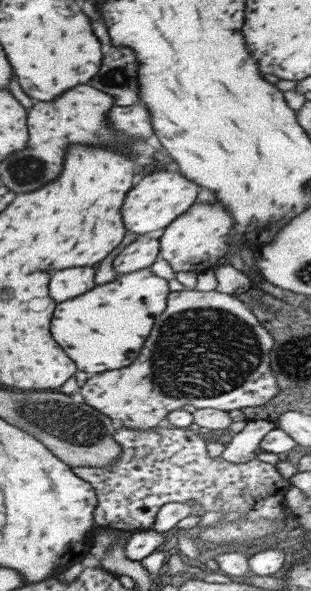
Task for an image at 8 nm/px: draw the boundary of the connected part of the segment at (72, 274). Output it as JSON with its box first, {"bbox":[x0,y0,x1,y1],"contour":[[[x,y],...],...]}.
{"bbox":[49,268,95,302],"contour":[[[69,268],[69,270],[55,272],[49,278],[49,296],[55,302],[65,302],[79,294],[85,294],[95,285],[93,268]]]}

